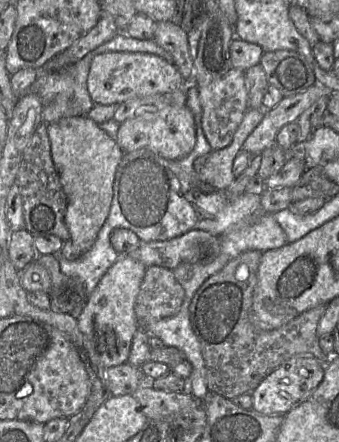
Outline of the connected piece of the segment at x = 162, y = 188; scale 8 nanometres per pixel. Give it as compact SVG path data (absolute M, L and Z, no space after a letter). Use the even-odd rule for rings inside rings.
M190 83L187 88L185 105L192 112L196 127L196 143L191 152L178 160L165 159L146 148L124 154L116 169L109 214L92 247L75 260L64 258L61 252L53 255L64 275L76 276L83 281L88 297L103 275L120 257L110 243L110 235L114 229L129 229L141 242L146 243L169 240L193 229L220 236L220 253L213 261L207 264L182 263L172 270L184 290L181 307L175 315L155 321L147 327L147 332L160 338L164 346L176 347L183 352L185 359L192 365L192 372L187 379L187 390L195 399L202 400L208 391L206 368L201 346L193 332L189 316L189 306L195 292L206 279L219 272L241 253L250 250L263 253L278 249L288 242L273 214L262 211L261 195L228 196L228 187L235 180L232 172L233 161L247 137L263 119L266 110L248 109L230 144L221 149L213 149L202 130L202 107L198 88L194 83ZM202 158L204 159L202 168L196 172L194 162Z

